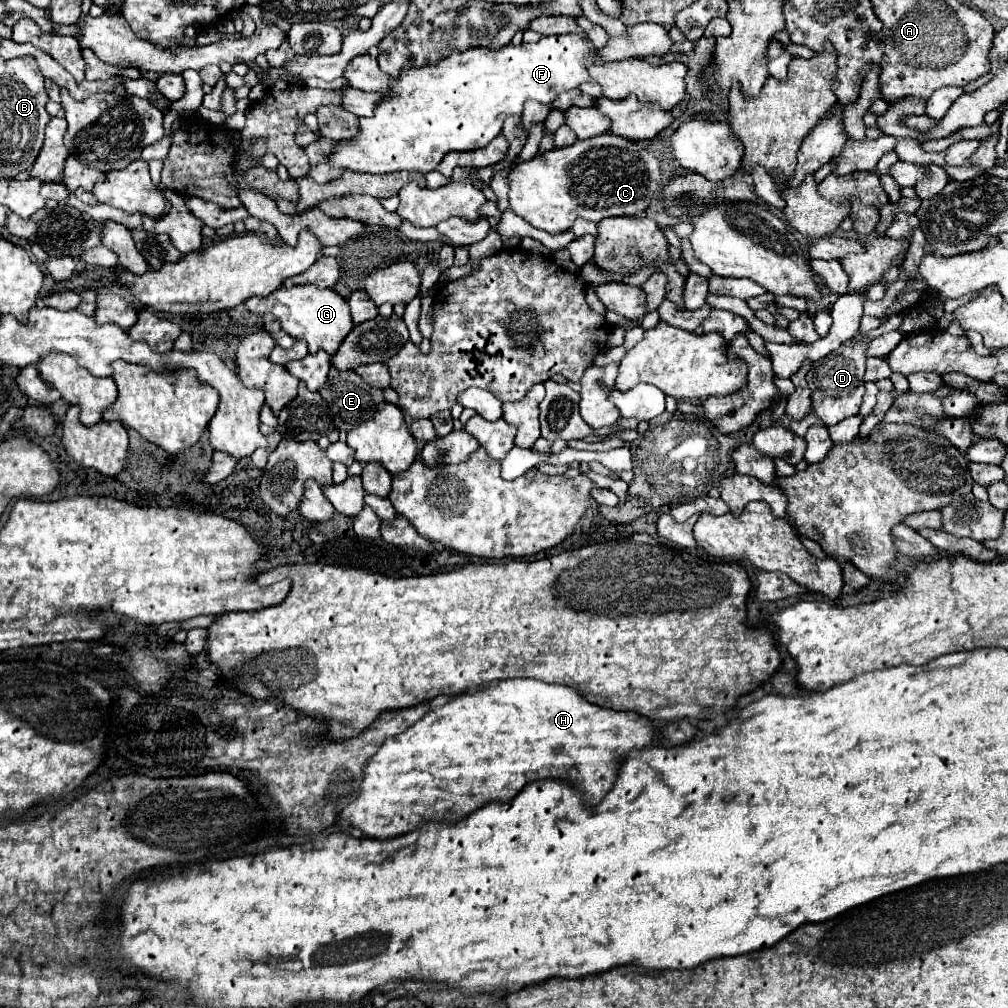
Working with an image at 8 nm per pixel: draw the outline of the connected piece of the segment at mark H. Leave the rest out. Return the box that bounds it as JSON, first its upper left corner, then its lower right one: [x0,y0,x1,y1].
[341,679,657,839]

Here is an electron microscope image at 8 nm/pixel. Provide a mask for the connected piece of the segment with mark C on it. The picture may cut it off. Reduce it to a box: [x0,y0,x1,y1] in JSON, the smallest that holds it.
[509,133,665,233]

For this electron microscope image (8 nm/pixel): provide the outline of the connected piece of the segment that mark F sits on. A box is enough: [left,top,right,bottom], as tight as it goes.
[329,35,597,173]

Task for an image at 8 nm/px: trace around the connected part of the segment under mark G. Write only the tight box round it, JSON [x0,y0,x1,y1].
[245,285,353,355]

